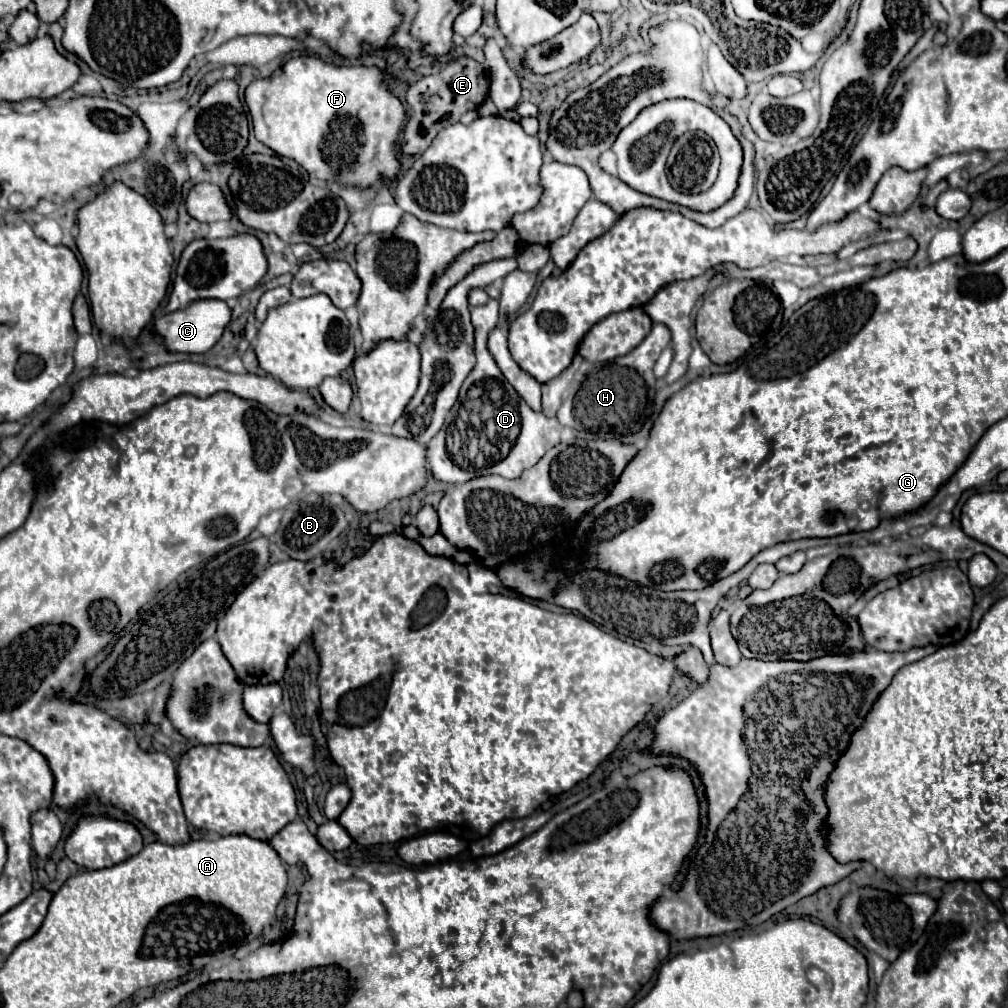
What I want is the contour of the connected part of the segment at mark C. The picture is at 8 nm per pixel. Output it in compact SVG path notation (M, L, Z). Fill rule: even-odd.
M205 298L205 300L191 302L183 310L175 310L175 312L169 312L165 316L159 316L155 320L155 330L165 338L165 344L171 352L203 354L215 346L215 342L221 338L225 326L229 324L229 320L231 320L231 308L227 302Z

